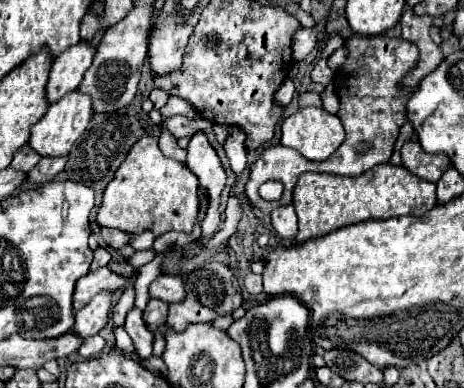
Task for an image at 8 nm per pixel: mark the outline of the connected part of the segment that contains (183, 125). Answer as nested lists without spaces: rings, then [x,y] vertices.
[[[172,115],[172,117],[164,117],[162,119],[162,127],[166,127],[176,139],[194,135],[194,131],[198,131],[198,121],[188,121],[182,115]]]

